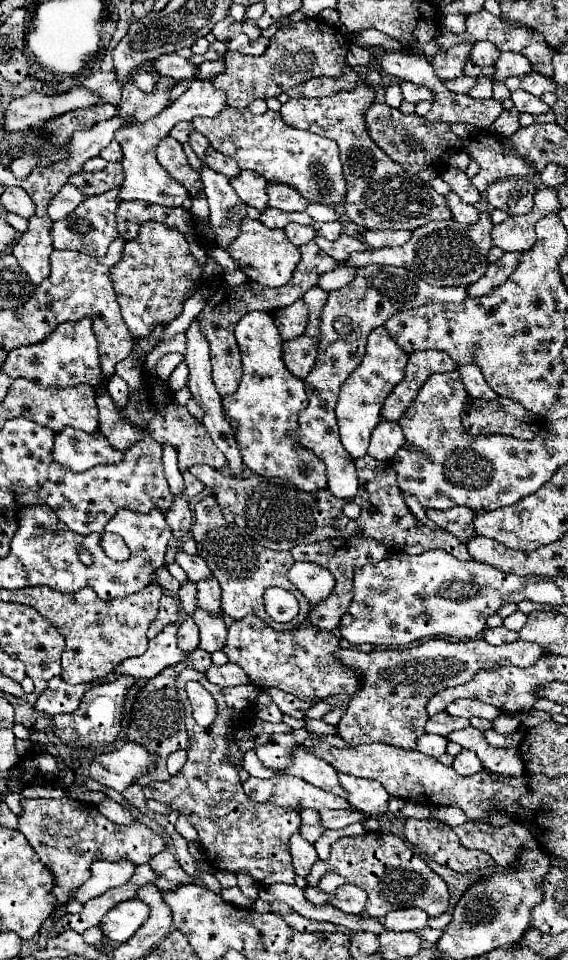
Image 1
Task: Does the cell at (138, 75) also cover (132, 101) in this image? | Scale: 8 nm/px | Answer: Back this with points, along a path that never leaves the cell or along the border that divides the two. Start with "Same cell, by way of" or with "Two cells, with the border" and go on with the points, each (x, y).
Two cells, with the border (126, 81), (134, 80), (136, 87), (139, 87), (143, 92), (149, 93), (154, 91), (154, 89), (157, 87), (159, 83), (158, 75)

